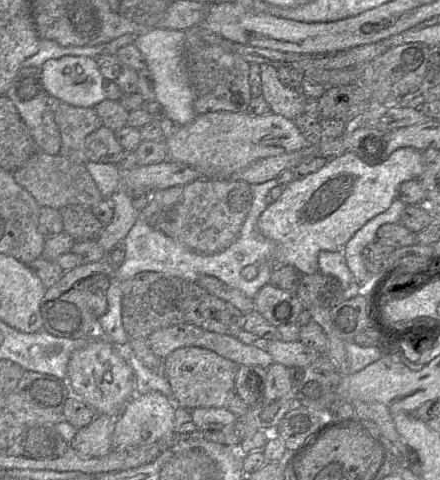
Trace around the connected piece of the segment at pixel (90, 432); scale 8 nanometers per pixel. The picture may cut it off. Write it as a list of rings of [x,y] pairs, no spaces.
[[[97,414],[86,427],[77,430],[70,446],[83,457],[103,457],[112,450],[114,419]]]

